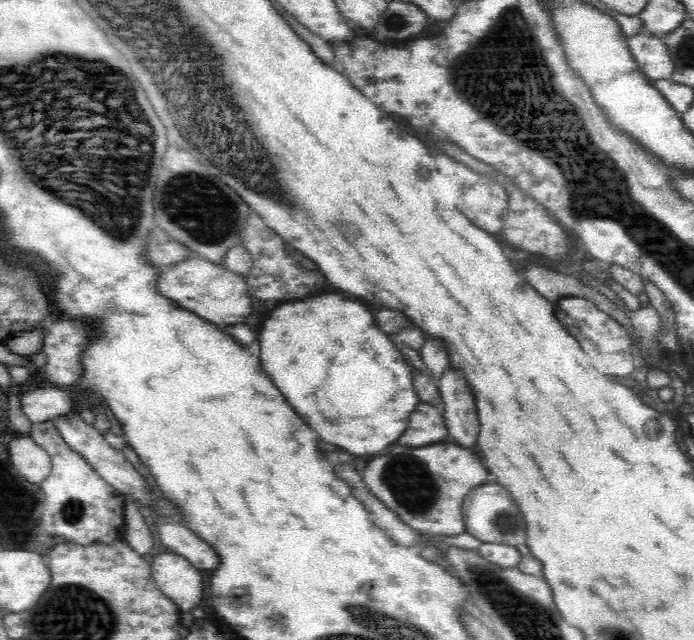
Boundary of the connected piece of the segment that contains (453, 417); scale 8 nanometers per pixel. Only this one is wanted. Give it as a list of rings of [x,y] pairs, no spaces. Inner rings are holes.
[[[450,366],[436,383],[442,397],[441,408],[450,442],[470,448],[476,444],[480,422],[476,414],[475,393],[466,373]]]

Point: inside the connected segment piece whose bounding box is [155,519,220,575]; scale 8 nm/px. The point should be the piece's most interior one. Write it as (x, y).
(177, 537)

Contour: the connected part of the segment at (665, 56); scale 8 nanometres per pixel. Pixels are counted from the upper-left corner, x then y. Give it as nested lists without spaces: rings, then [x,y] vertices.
[[[636,34],[628,40],[630,52],[647,77],[653,81],[670,79],[675,66],[660,36]]]

